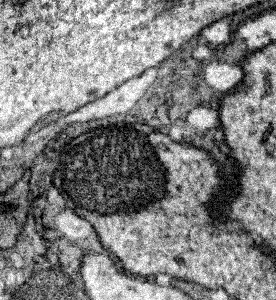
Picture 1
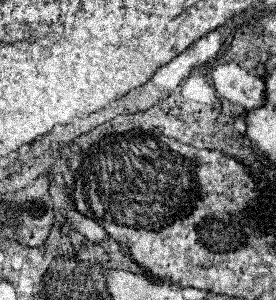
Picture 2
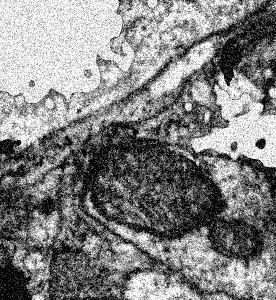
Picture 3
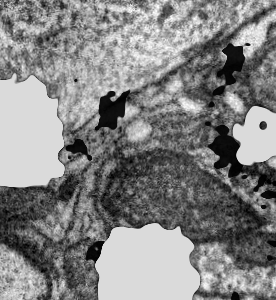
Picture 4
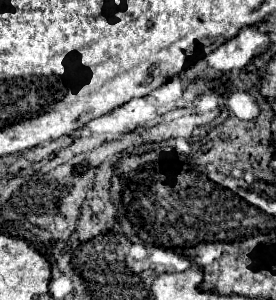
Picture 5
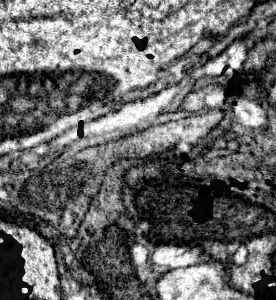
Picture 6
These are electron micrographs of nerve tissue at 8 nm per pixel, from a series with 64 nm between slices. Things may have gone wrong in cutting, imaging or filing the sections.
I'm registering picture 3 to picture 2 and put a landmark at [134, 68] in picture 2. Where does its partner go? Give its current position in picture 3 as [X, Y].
[136, 68]

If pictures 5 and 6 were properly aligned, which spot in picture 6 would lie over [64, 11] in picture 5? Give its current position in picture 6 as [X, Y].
[62, 9]

